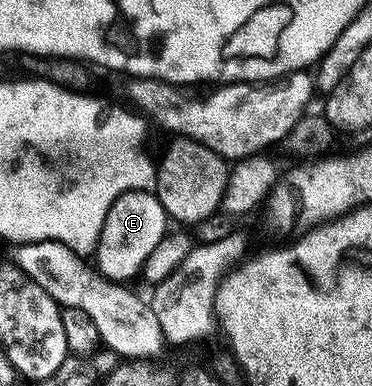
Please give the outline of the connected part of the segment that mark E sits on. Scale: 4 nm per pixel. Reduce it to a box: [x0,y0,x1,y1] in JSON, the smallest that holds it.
[94,189,170,282]

